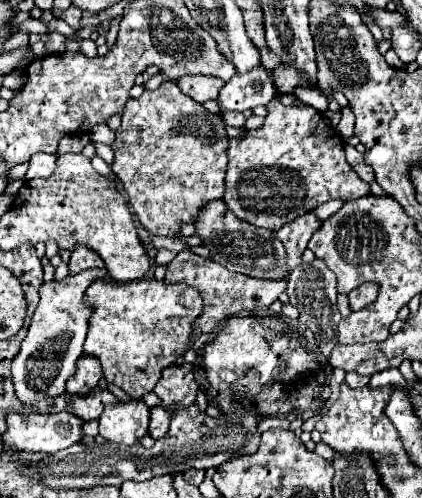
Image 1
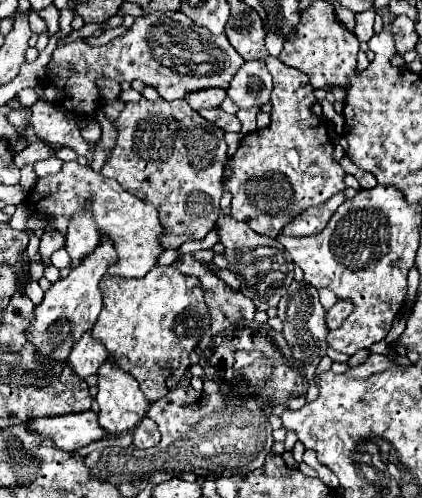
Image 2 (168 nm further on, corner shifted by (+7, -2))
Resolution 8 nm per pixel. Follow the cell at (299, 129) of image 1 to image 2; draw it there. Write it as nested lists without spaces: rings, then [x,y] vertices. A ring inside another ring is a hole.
[[[267,57],[265,61],[273,79],[271,125],[243,137],[231,161],[235,173],[227,181],[227,187],[233,195],[233,219],[247,223],[259,235],[277,237],[303,209],[321,205],[345,189],[345,171],[333,161],[333,143],[327,123],[311,111],[317,99],[309,77],[287,67],[277,57]]]

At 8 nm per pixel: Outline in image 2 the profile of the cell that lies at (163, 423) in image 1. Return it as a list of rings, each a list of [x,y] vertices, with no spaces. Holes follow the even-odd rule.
[[[145,417],[137,429],[133,431],[133,445],[137,449],[149,449],[149,447],[155,447],[159,443],[161,435],[159,435],[159,429],[155,425],[155,421],[151,421],[149,417]]]

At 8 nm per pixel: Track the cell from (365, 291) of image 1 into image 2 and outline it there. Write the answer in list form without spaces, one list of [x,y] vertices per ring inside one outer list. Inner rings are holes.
[[[337,301],[337,303],[327,311],[327,315],[325,315],[327,329],[329,329],[329,331],[333,331],[333,329],[341,327],[343,319],[351,313],[351,309],[353,309],[353,305],[351,305],[349,301]]]

